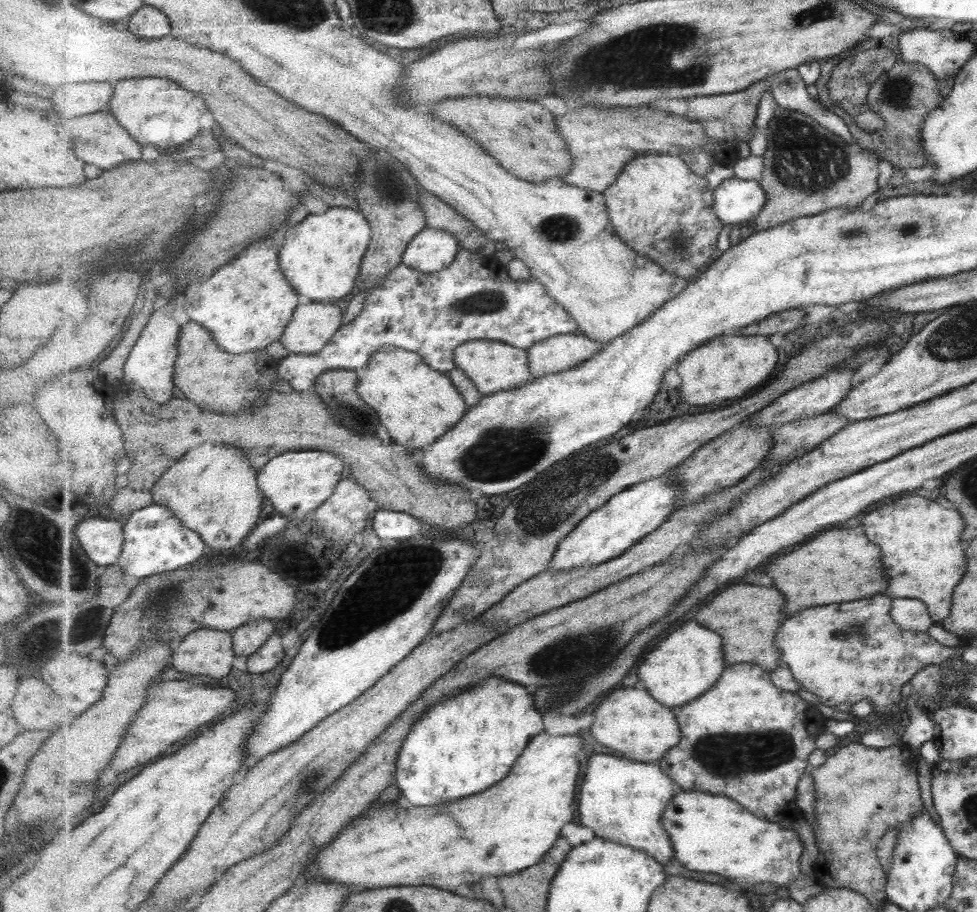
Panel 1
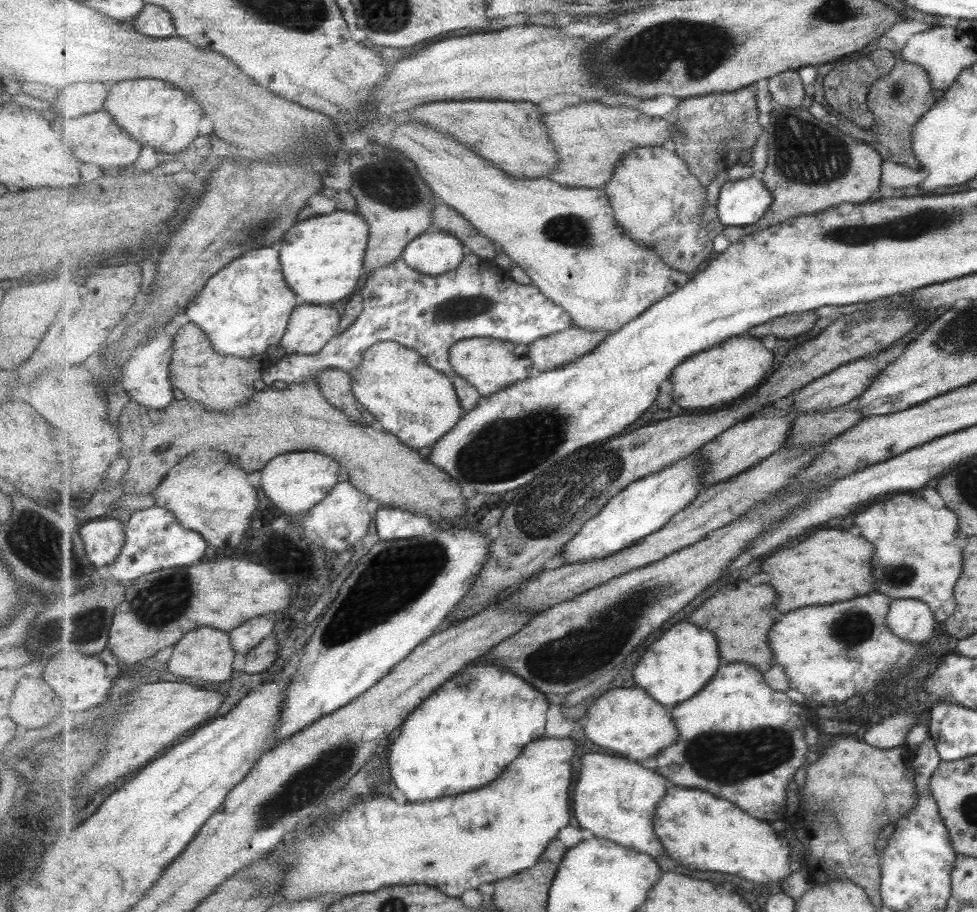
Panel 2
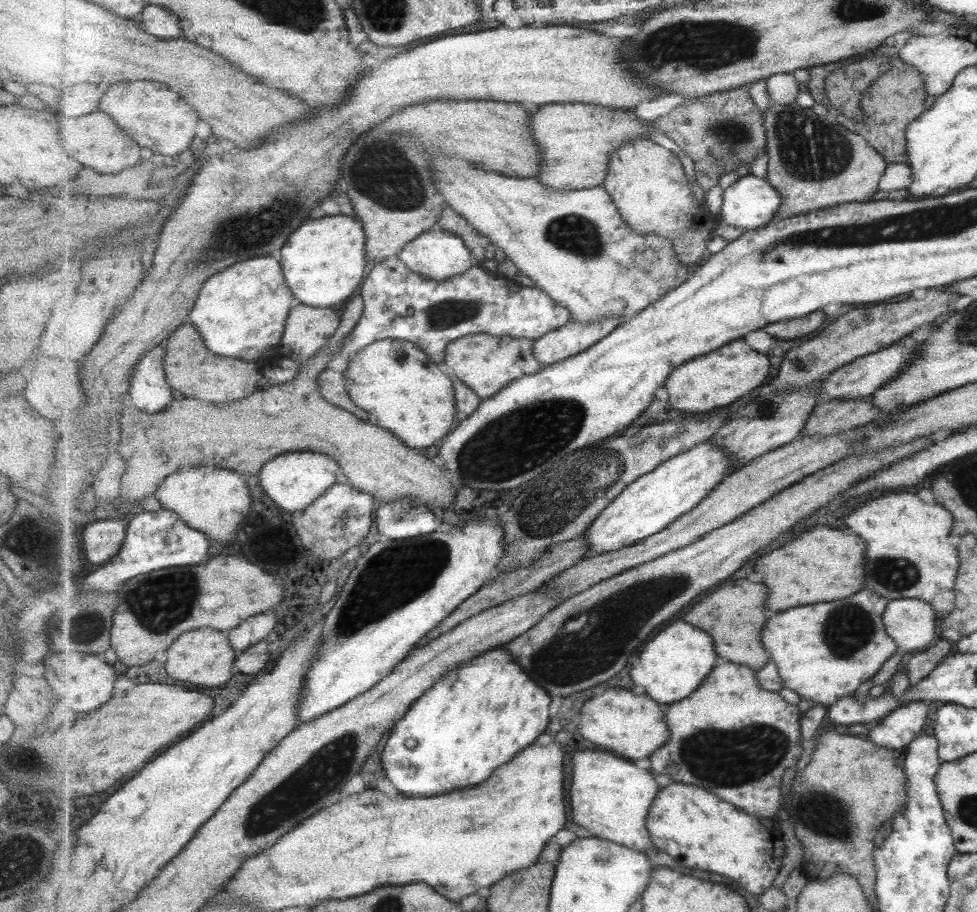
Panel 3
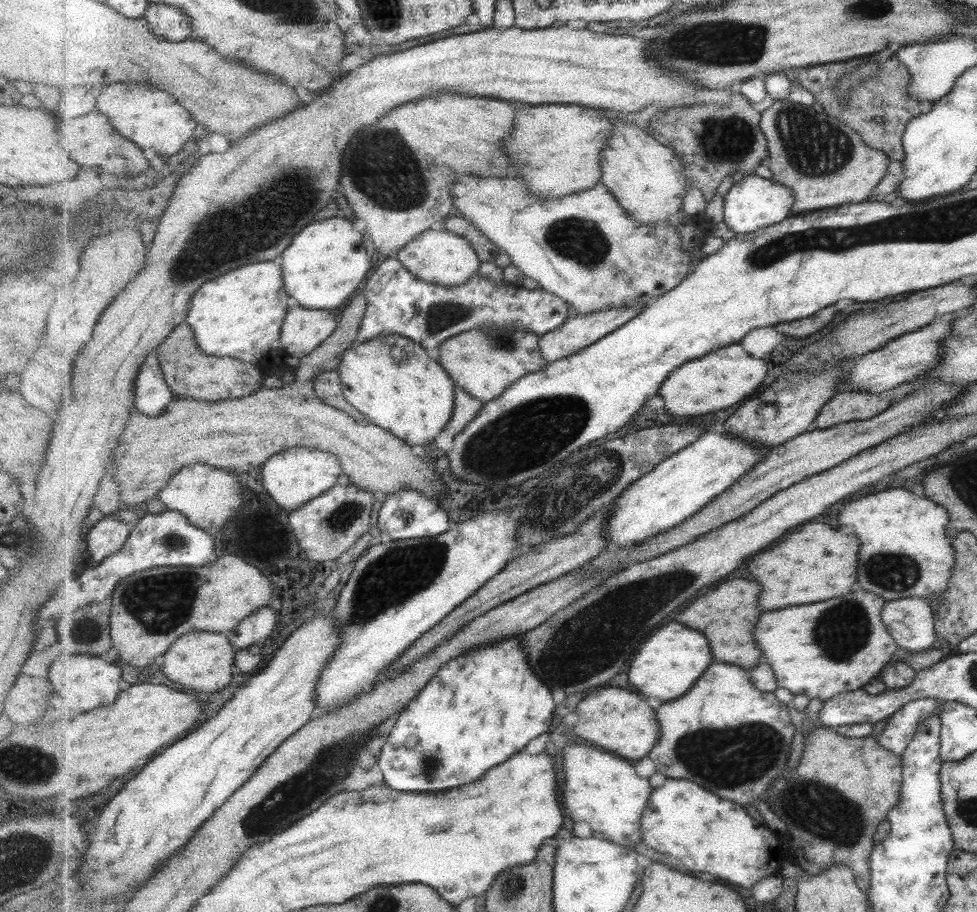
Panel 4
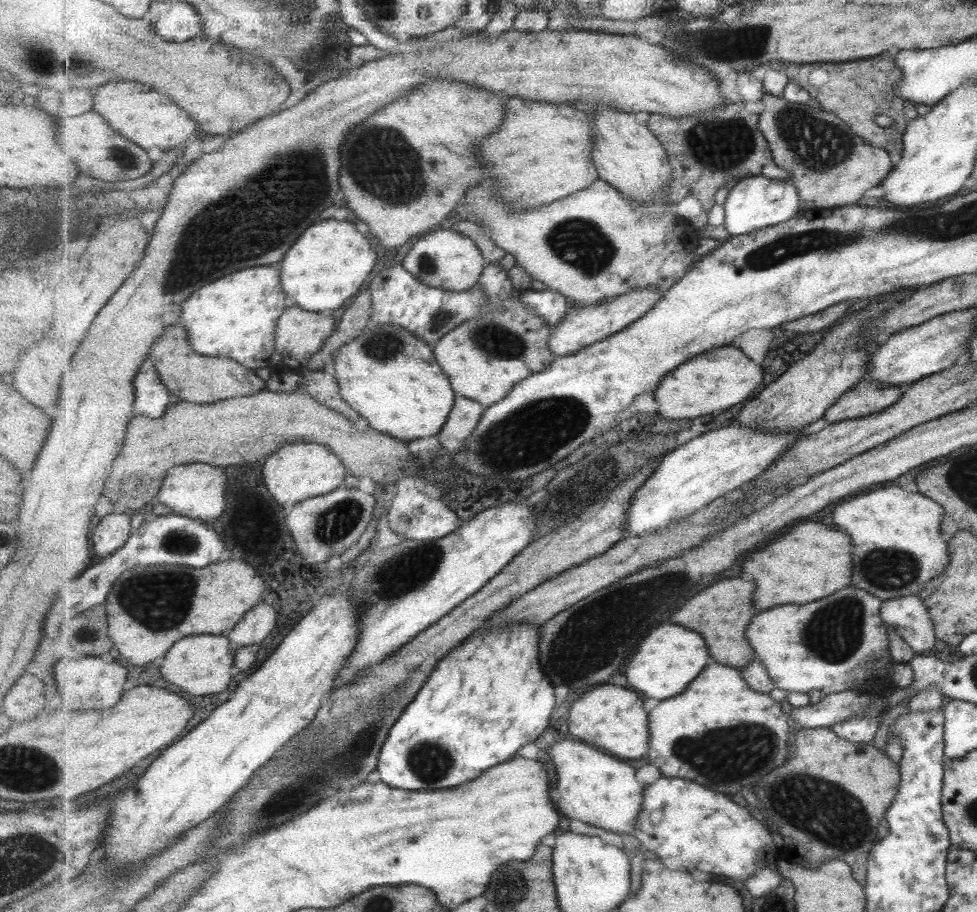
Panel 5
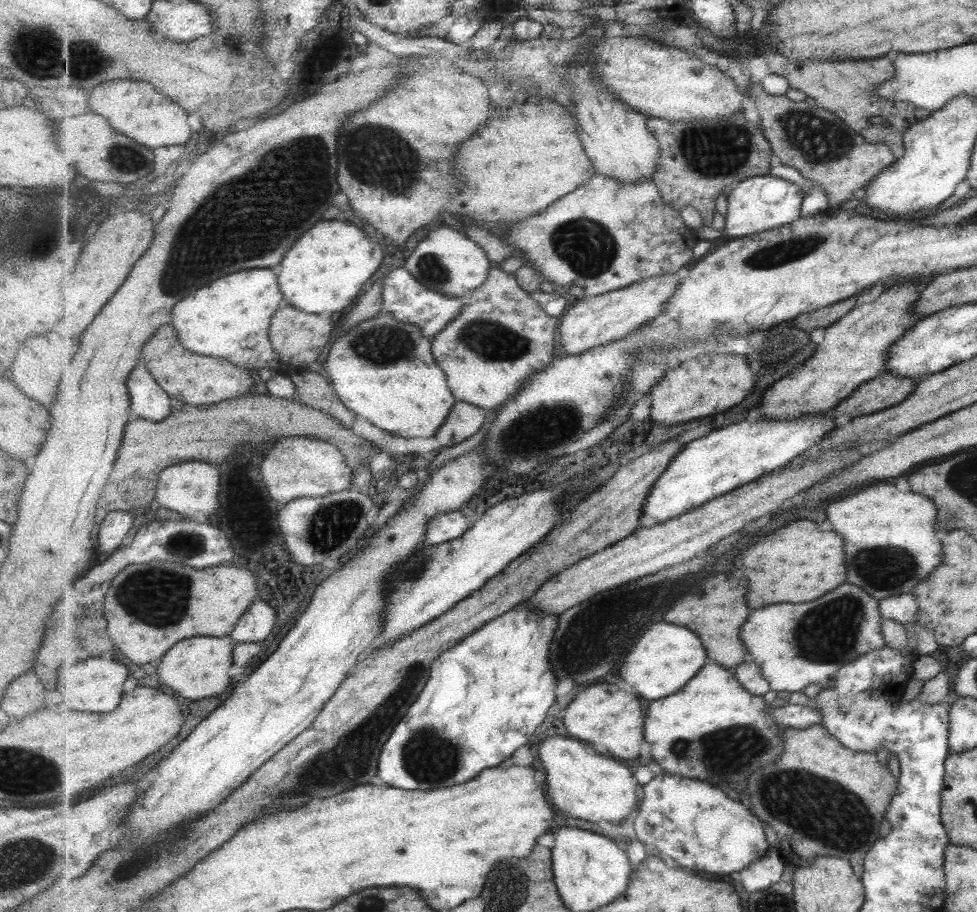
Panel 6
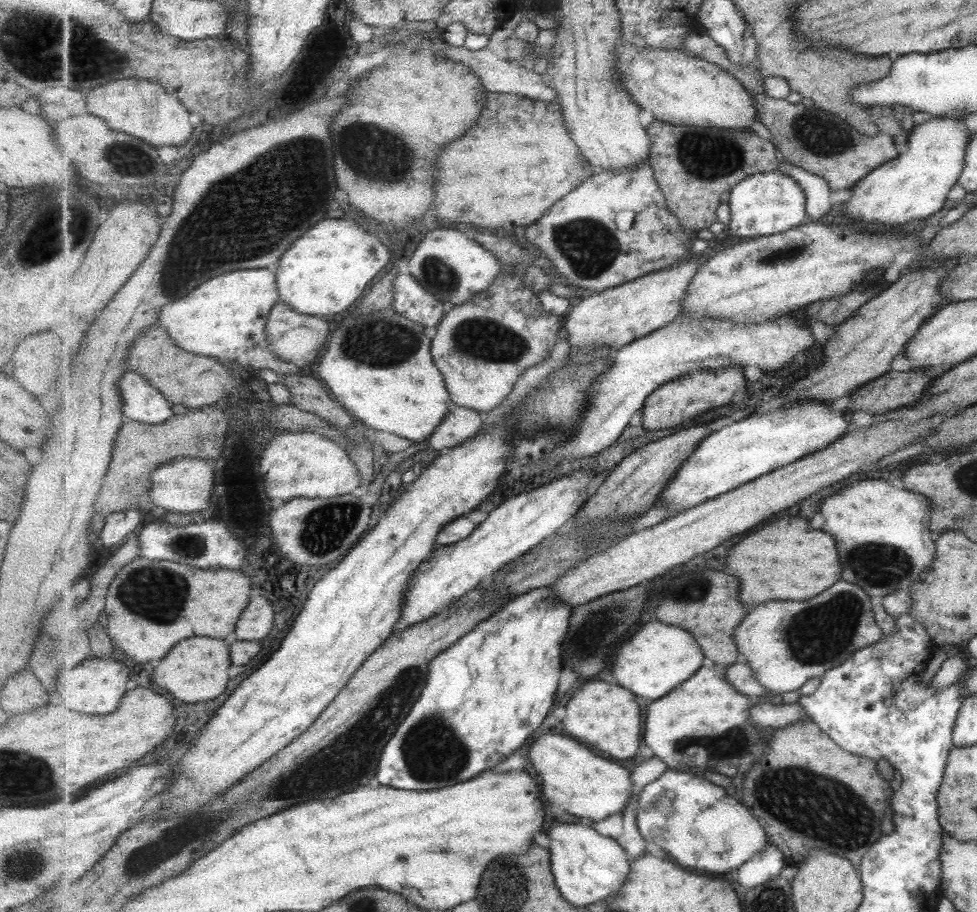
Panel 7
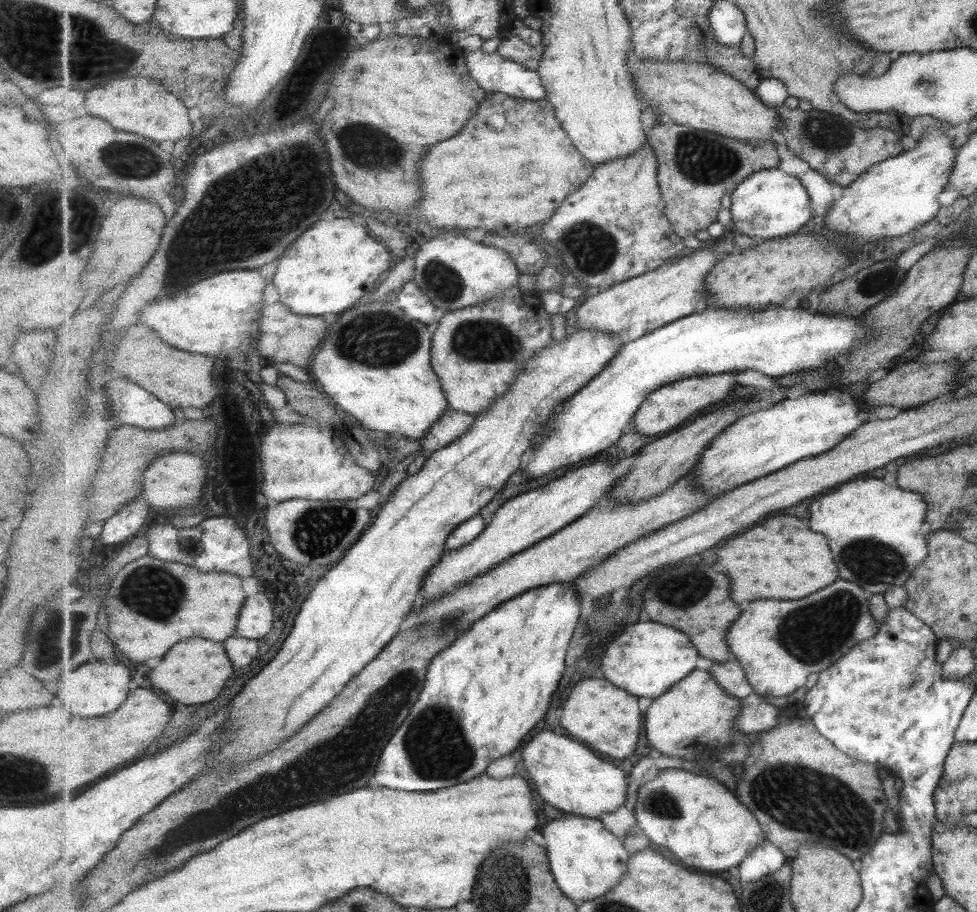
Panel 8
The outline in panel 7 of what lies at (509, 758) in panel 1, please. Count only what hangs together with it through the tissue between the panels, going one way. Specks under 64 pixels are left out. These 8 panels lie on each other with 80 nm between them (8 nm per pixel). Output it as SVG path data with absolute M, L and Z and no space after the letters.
M548 587L530 590L508 602L497 614L431 661L428 685L385 747L377 782L401 790L442 789L493 770L503 758L517 752L529 736L541 728L555 704L563 668L561 650L572 608L566 606L564 600L558 600Z

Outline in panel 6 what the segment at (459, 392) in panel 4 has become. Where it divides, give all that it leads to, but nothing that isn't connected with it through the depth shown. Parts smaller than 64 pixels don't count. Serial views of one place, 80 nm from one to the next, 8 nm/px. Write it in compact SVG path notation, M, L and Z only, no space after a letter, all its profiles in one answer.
M456 401L446 423L435 436L442 446L440 450L457 446L463 440L475 436L487 422L491 411L492 409L481 408L465 401Z

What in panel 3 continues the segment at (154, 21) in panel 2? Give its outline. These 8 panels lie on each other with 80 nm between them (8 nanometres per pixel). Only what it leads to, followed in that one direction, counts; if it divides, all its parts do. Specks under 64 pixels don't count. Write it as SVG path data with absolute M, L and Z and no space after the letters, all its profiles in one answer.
M148 4L139 21L149 35L167 40L184 38L181 19L170 8Z

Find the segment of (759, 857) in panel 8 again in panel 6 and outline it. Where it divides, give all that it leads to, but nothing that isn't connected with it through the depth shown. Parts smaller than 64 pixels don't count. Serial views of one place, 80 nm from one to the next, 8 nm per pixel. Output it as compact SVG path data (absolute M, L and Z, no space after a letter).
M770 848L767 858L753 862L747 870L743 870L743 886L749 892L761 892L777 884L786 871L787 860L781 856L779 848Z

